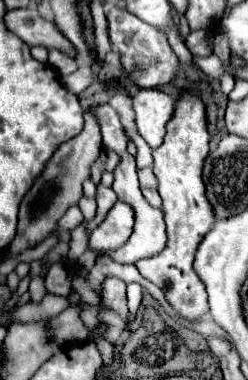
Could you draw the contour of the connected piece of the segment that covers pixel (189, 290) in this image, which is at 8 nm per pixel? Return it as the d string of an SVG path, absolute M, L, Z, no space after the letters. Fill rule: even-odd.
M185 90L179 96L175 116L167 124L165 140L153 150L153 172L159 180L159 196L163 198L163 214L167 224L167 246L155 256L137 260L137 270L155 286L159 286L167 296L169 304L187 322L197 322L209 312L205 284L193 270L193 260L197 246L203 236L213 228L215 216L213 206L205 196L205 182L201 178L203 162L209 154L209 132L205 122L205 104L193 90Z

